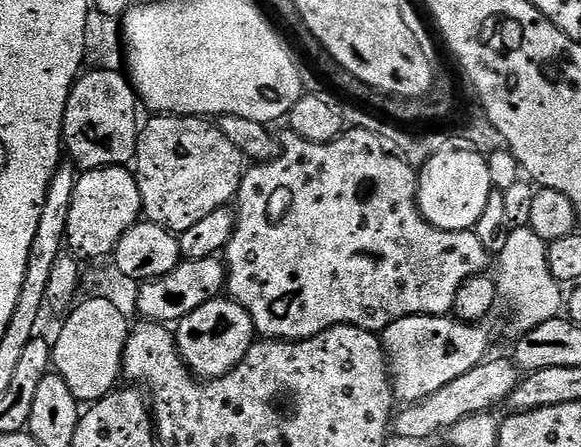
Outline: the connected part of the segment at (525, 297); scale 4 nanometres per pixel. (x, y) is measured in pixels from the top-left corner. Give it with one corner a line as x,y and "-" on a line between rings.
530,226
510,231
498,247
499,267
493,271
498,301
511,309
511,326
516,335
527,334
537,324
560,317
565,306
565,290
561,283
549,272
547,260
548,243
537,236

